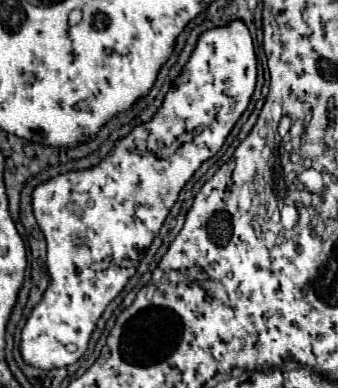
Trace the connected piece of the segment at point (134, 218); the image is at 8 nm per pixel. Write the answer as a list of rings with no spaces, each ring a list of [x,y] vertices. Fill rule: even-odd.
[[[232,19],[222,27],[208,29],[198,37],[188,63],[166,93],[162,107],[148,123],[134,127],[126,137],[118,139],[110,155],[106,155],[98,165],[82,171],[60,173],[34,187],[32,211],[48,245],[46,265],[50,285],[22,329],[20,353],[28,365],[36,369],[54,369],[76,363],[84,355],[96,321],[136,273],[140,255],[146,253],[158,235],[182,187],[206,159],[220,151],[234,123],[246,111],[254,85],[256,55],[252,35],[242,19]],[[66,343],[76,343],[76,351],[66,351]]]

